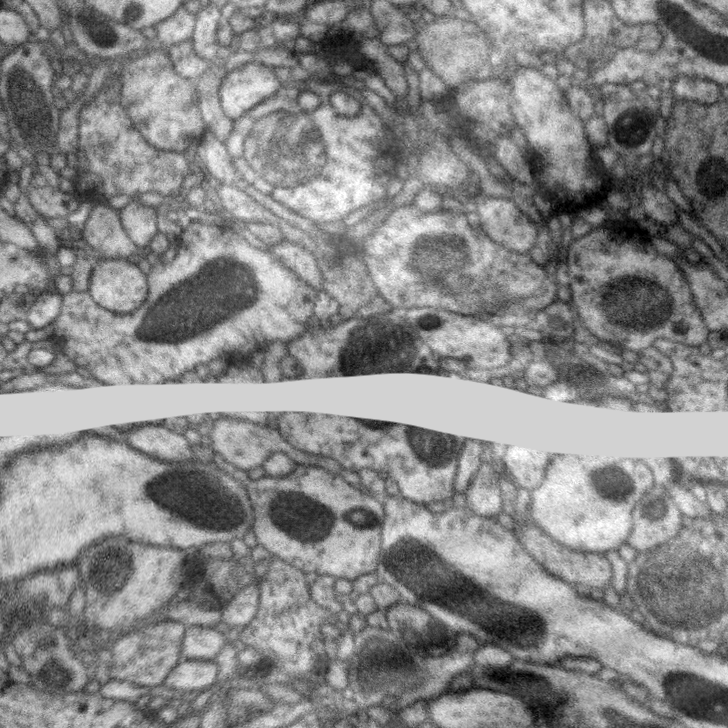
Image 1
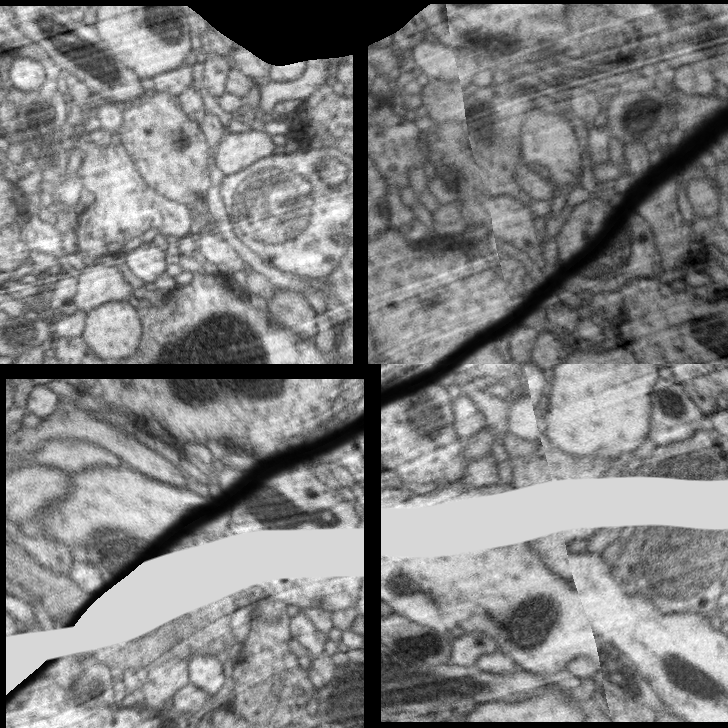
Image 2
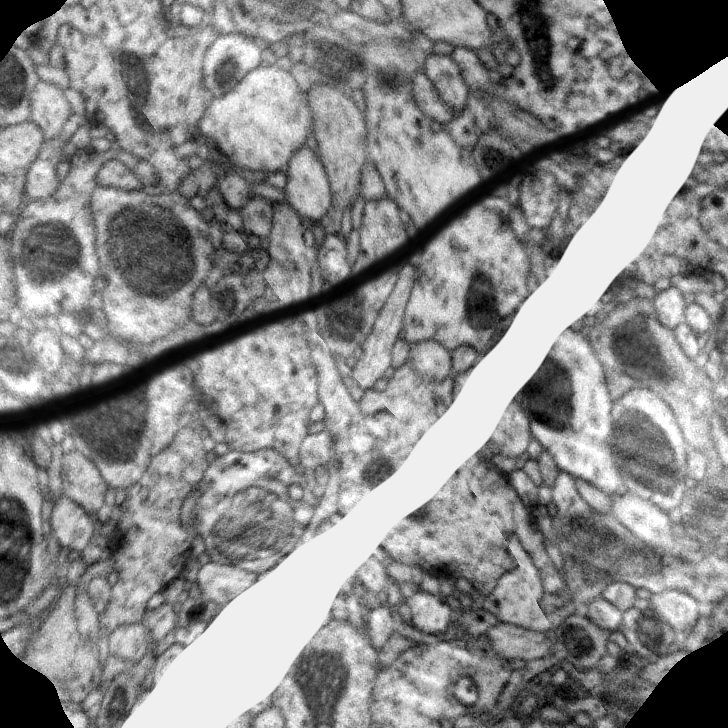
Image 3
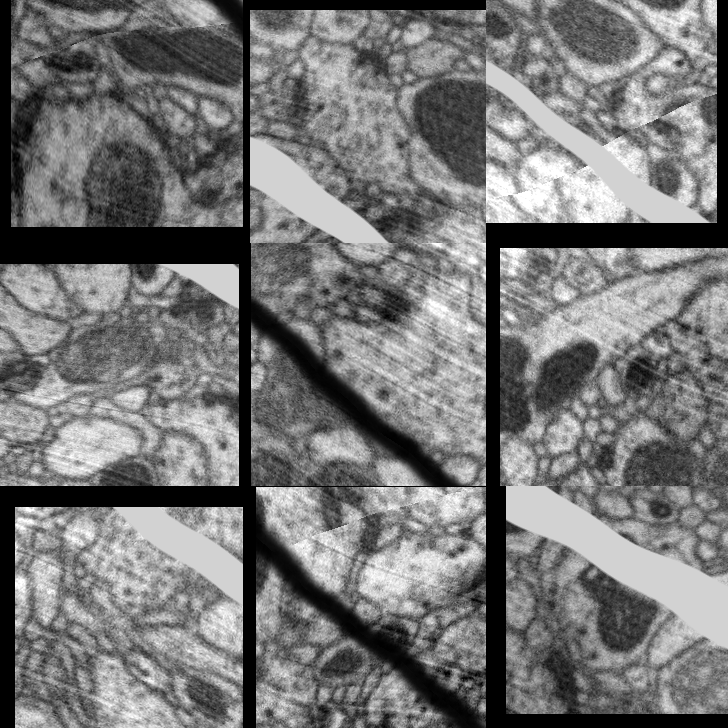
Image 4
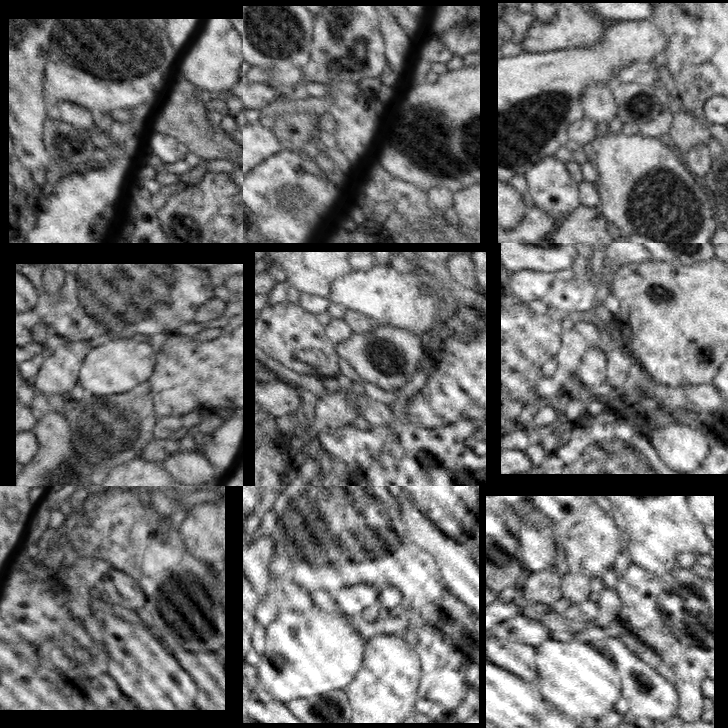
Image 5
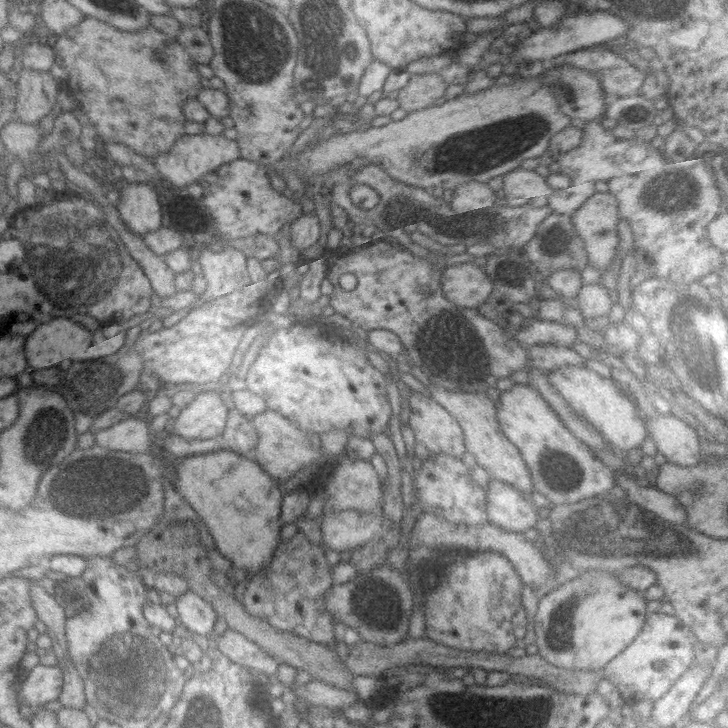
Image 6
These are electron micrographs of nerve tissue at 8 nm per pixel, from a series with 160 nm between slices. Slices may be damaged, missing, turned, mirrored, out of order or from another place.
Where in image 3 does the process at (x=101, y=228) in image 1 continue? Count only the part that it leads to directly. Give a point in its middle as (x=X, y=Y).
(x=511, y=641)

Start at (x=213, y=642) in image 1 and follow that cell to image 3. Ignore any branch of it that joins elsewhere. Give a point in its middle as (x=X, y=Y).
(x=670, y=304)

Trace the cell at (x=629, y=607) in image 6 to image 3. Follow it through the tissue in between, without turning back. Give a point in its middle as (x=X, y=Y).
(x=439, y=8)

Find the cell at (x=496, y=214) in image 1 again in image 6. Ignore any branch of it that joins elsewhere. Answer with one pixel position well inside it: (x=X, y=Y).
(x=472, y=200)

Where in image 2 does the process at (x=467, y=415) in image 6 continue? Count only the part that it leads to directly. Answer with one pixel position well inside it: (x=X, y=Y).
(x=561, y=473)

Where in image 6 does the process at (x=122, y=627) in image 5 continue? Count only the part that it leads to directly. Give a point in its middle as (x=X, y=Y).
(x=429, y=424)

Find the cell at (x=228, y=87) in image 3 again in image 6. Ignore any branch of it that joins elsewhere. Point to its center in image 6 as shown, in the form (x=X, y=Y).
(x=677, y=443)

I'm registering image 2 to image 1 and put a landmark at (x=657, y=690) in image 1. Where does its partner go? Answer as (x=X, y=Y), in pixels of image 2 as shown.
(x=637, y=667)

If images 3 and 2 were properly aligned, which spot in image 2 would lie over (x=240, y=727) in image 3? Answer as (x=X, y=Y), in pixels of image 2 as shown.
(x=204, y=64)

